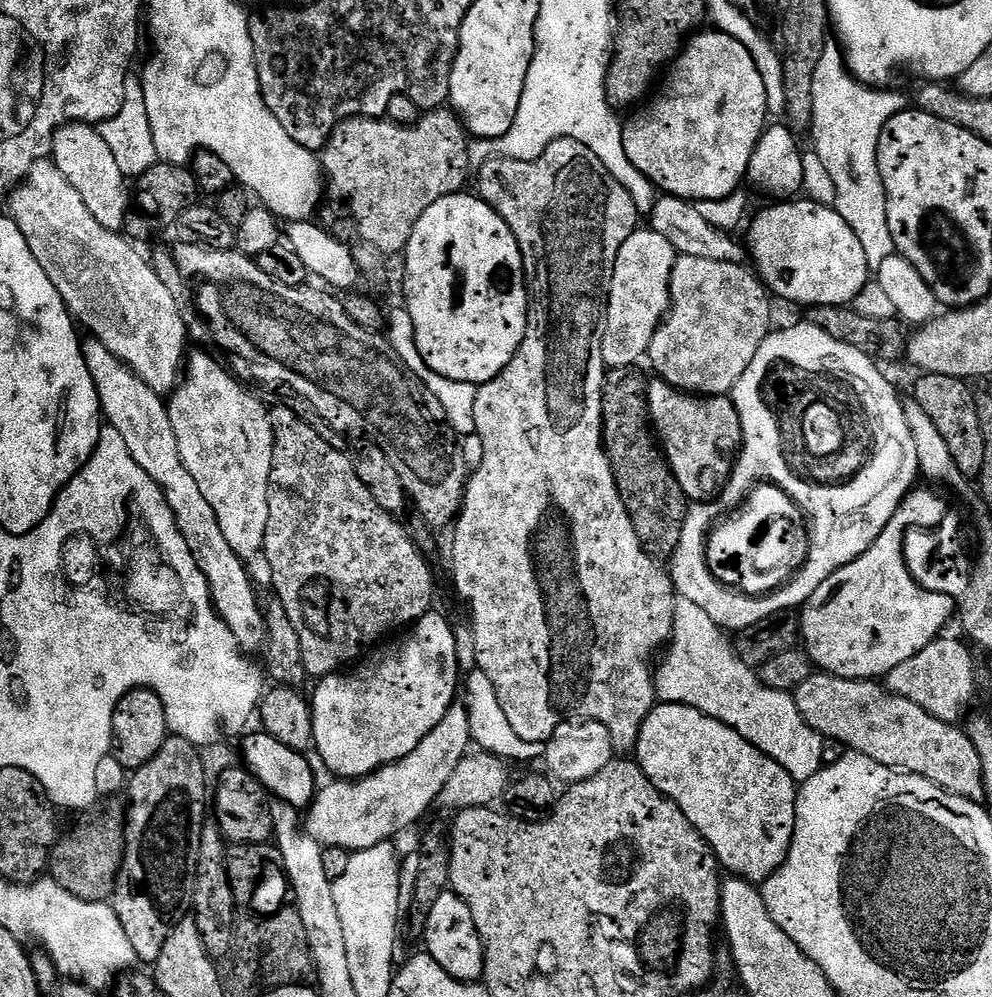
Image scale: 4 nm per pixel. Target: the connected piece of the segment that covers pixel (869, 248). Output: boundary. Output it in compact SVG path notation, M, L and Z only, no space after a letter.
M829 42L824 45L824 53L822 54L822 62L818 66L818 70L814 70L814 114L812 115L812 127L810 129L810 137L812 136L812 144L811 147L818 154L818 158L822 158L823 164L826 165L826 170L830 173L830 178L834 178L834 190L836 191L836 202L835 202L835 210L838 214L842 214L842 218L846 218L846 222L850 226L850 230L854 230L854 234L858 234L858 242L862 242L862 250L866 250L866 262L868 263L869 273L875 274L876 271L882 266L882 262L886 262L886 258L890 258L894 255L894 249L892 246L892 235L890 234L890 226L888 225L888 219L886 218L886 190L884 189L884 183L882 182L882 174L878 170L878 142L880 141L880 135L882 134L882 130L886 126L886 122L890 122L890 118L894 118L894 114L898 114L899 112L905 111L909 107L910 100L903 96L900 92L884 92L888 90L881 90L876 86L869 86L867 84L861 84L859 80L856 79L855 76L852 75L848 70L848 65L846 63L846 57L842 51L841 45L836 42Z

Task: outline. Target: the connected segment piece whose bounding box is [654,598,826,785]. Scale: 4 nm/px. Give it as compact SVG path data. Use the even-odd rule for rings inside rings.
M677 599L672 638L663 656L664 661L654 672L659 703L685 704L730 726L730 730L742 734L762 754L774 758L797 785L805 784L825 767L826 741L802 718L795 695L765 688L757 669L738 658L725 629L718 627L714 618L696 603Z

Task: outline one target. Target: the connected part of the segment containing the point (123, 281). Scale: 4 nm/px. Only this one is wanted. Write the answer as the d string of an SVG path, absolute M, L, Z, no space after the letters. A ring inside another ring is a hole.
M51 159L37 160L36 165L30 170L27 180L23 184L17 184L11 193L12 212L10 211L10 219L16 223L18 230L22 230L22 234L26 238L26 242L30 246L30 250L34 254L34 258L38 258L38 266L42 266L42 270L46 270L46 274L50 278L50 282L54 282L54 286L58 290L58 294L63 298L64 304L68 307L68 311L72 314L72 319L77 325L89 328L91 335L95 339L102 342L102 346L106 346L106 350L110 350L110 354L114 354L114 358L118 358L124 365L131 370L135 376L142 378L142 382L146 382L150 386L150 390L154 390L157 394L171 394L175 392L177 384L182 379L182 369L186 364L186 351L184 347L188 344L188 328L184 325L184 316L180 313L180 308L176 305L176 296L173 289L166 282L162 282L158 278L158 274L154 274L149 257L139 252L135 243L129 242L120 232L111 232L106 230L106 226L102 226L98 222L98 218L94 218L94 214L90 214L90 210L86 210L86 202L82 202L82 197L78 195L78 190L74 190L74 186L70 186L70 182L66 182L66 178L62 174L62 170L58 170Z

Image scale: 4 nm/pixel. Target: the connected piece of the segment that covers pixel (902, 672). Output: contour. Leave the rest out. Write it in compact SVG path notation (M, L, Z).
M944 639L932 640L922 650L918 650L914 658L906 658L902 666L894 666L894 670L887 674L886 687L889 692L902 698L910 698L910 702L918 702L918 706L934 714L934 718L959 725L965 719L964 711L971 706L976 696L976 660L972 656L964 660L962 641Z

